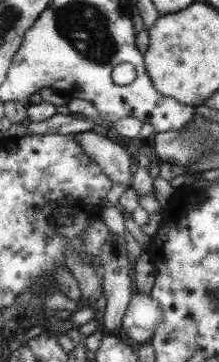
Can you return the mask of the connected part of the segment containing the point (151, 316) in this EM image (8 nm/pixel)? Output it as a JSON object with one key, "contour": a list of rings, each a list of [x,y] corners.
{"contour":[[[135,292],[121,318],[122,332],[130,340],[146,344],[145,338],[151,336],[155,322],[158,322],[158,310],[159,306],[147,293]]]}

